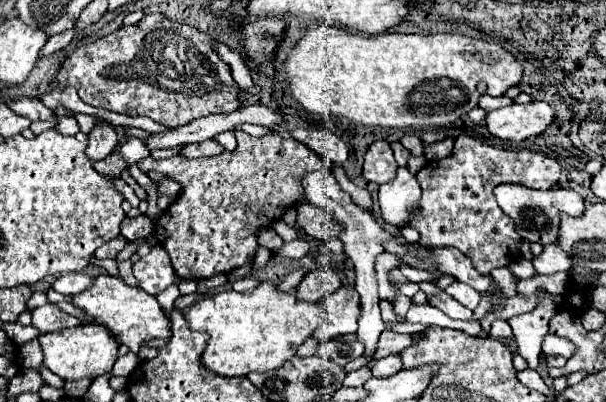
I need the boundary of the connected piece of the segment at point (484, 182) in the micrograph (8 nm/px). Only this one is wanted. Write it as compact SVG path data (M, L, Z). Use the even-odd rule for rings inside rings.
M463 134L455 138L455 152L443 160L427 162L419 172L423 196L411 228L419 232L419 244L457 248L461 250L479 274L489 274L493 268L505 267L520 257L521 236L499 206L495 206L493 188L504 183L516 183L528 188L546 190L559 182L561 166L550 156L528 149L505 150L481 144Z

